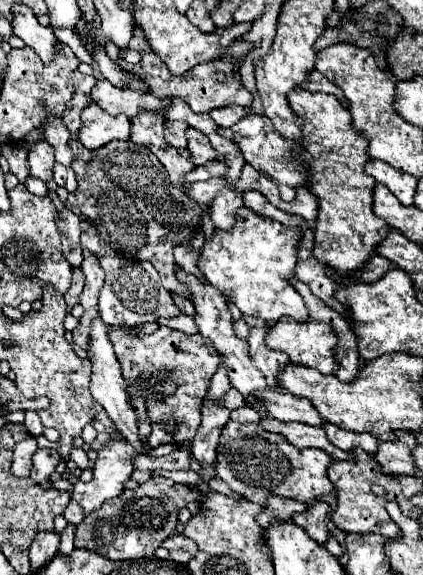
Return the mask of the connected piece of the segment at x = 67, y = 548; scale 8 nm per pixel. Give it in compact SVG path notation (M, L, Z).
M67 526L61 534L61 544L59 544L59 554L61 556L69 556L73 552L73 536L75 536L75 528Z

